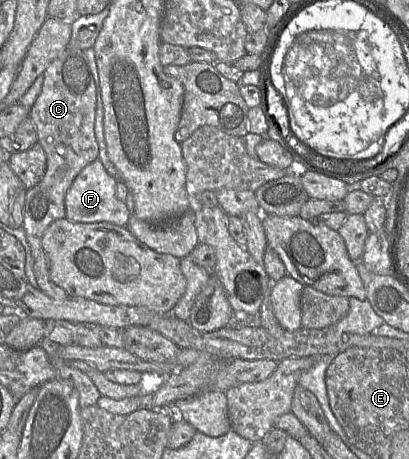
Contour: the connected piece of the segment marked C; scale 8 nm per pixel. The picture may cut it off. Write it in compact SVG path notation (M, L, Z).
M69 45L49 64L43 76L42 89L29 110L29 118L36 128L37 143L41 145L46 154L46 170L40 182L26 190L22 228L33 258L33 271L39 290L54 300L64 300L68 297L65 290L50 280L49 261L42 248L41 240L44 231L52 222L65 218L65 195L75 177L85 166L98 159L98 144L94 132L96 87L84 50L69 47Z

